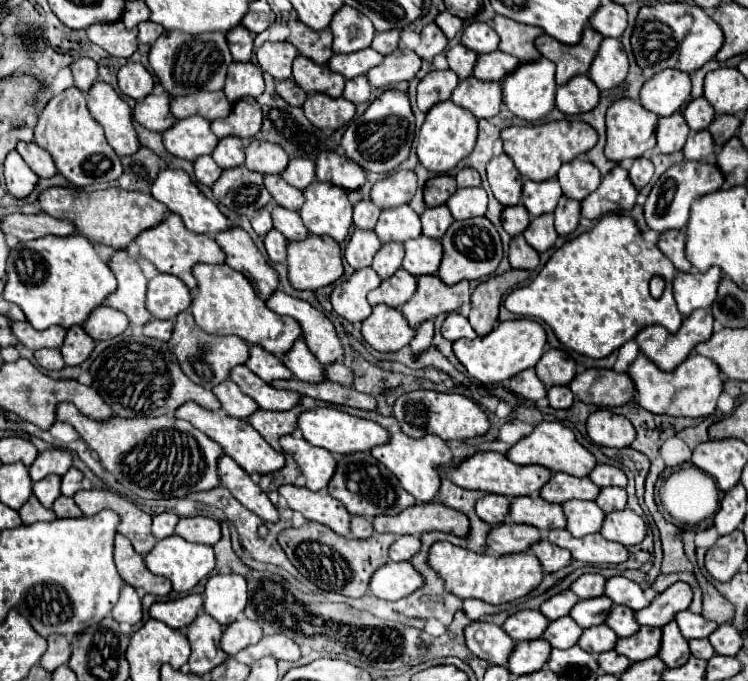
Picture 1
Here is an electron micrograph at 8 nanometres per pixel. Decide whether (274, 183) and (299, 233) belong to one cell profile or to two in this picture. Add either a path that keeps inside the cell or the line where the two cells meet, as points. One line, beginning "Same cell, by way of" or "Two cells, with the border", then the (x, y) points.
Two cells, with the border (272, 201), (275, 202), (275, 204), (285, 207), (286, 209), (291, 209), (292, 211), (299, 211)

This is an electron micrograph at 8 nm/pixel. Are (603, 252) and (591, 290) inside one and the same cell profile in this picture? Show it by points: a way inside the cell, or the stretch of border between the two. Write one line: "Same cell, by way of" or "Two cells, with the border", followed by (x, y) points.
Same cell, by way of (596, 272)

